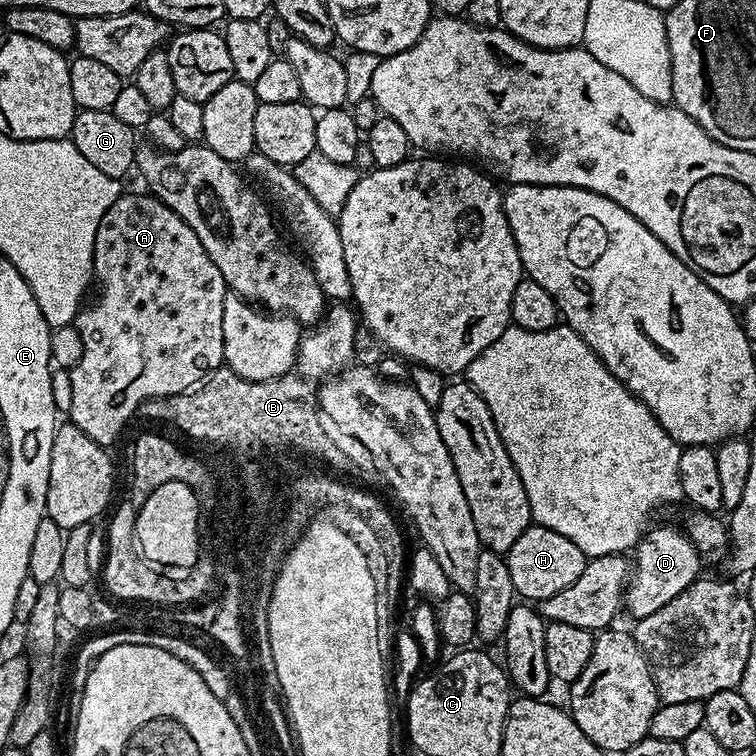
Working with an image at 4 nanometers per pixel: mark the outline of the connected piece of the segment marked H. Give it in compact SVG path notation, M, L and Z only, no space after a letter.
M533 523L514 542L514 546L506 553L511 581L516 587L517 597L528 602L539 602L554 598L558 590L566 590L566 586L574 586L578 578L582 578L582 570L586 570L589 557L584 555L570 538L562 538L554 530Z

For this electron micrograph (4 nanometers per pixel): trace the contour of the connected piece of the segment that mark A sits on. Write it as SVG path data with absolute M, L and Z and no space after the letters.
M121 194L116 199L114 206L102 214L102 222L98 222L98 234L94 238L94 254L92 255L92 270L95 283L100 283L100 293L92 305L81 307L76 315L74 325L78 334L82 336L82 358L70 370L72 376L72 416L71 423L82 430L94 442L105 446L111 446L120 436L120 431L128 424L128 419L135 417L140 404L148 399L162 399L164 396L180 395L192 388L195 383L205 379L209 373L215 371L224 364L224 343L222 342L222 306L225 296L229 295L230 289L222 278L222 270L214 266L214 258L206 252L198 234L192 227L178 216L168 205L164 205L152 194L146 196L128 196Z

